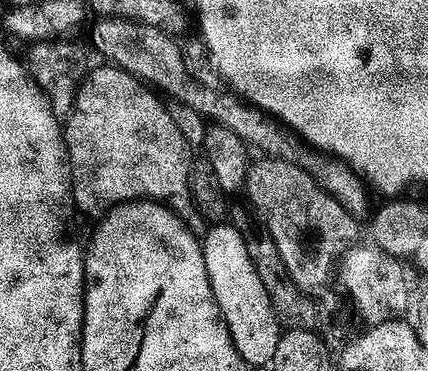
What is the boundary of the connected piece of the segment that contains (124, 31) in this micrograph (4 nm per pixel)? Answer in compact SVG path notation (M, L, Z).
M101 16L96 20L98 22L93 26L93 46L105 57L102 59L106 63L133 74L166 99L174 98L172 101L176 105L193 108L207 123L227 128L227 132L235 132L235 136L242 138L246 144L253 143L257 136L267 142L276 136L276 130L264 122L267 120L238 95L224 89L207 88L207 84L199 84L199 80L195 80L191 72L187 72L181 55L182 43L176 42L173 39L176 37L170 31L137 22L133 18Z

